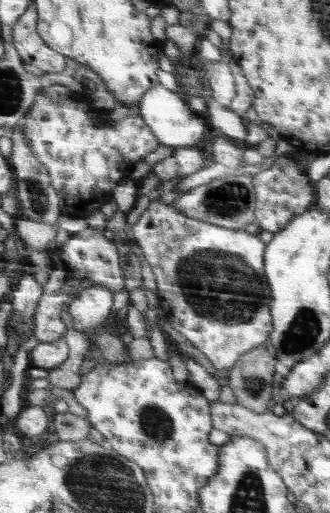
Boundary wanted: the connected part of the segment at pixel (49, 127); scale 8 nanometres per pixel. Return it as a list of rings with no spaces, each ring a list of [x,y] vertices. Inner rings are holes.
[[[47,87],[39,90],[36,104],[22,123],[24,134],[32,140],[36,158],[50,170],[64,216],[88,220],[111,202],[114,189],[122,184],[122,180],[130,178],[135,164],[156,150],[160,141],[137,111],[112,125],[104,120],[96,126],[94,116],[90,116],[92,104],[62,104],[67,100],[50,98],[44,89]]]

